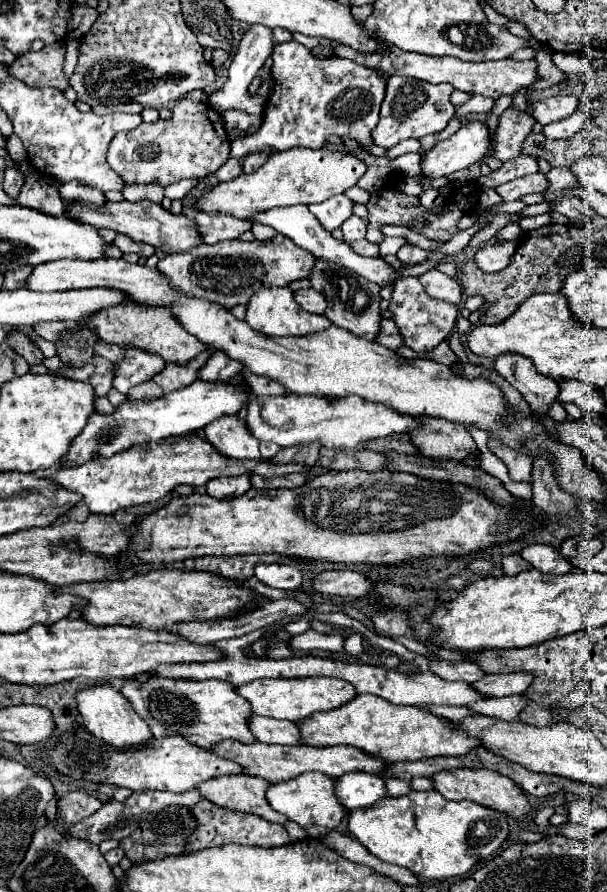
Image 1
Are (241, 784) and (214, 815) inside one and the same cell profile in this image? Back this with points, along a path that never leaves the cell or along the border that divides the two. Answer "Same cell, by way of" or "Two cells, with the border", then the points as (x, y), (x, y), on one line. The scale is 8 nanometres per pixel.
Two cells, with the border (204, 799), (217, 806), (221, 806), (221, 808), (256, 814), (265, 820), (284, 825)

